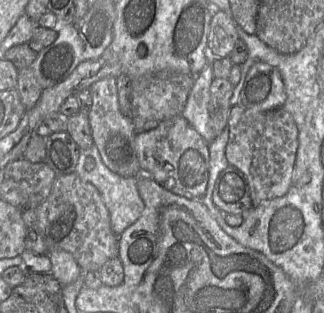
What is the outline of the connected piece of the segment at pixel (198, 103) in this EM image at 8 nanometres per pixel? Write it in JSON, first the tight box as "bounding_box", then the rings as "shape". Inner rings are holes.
{"bounding_box":[181,62,216,144],"shape":[[[210,62],[195,76],[193,87],[181,114],[209,144],[216,138],[210,126],[208,110],[213,79],[212,62]]]}

